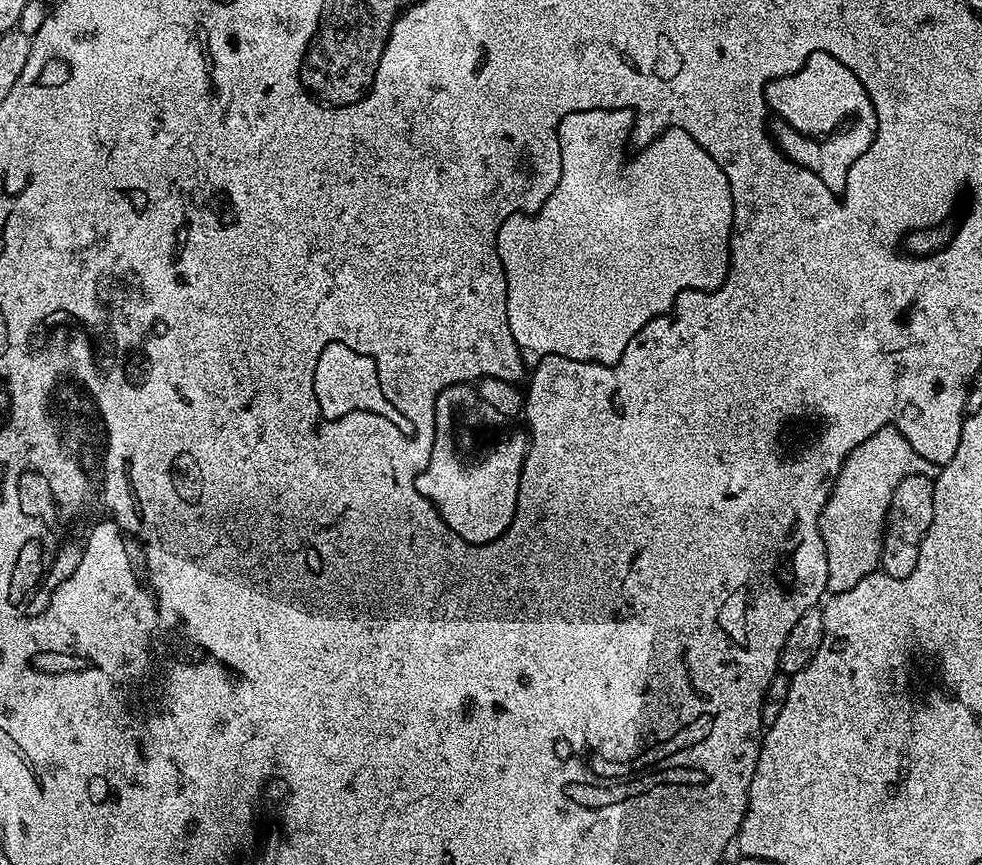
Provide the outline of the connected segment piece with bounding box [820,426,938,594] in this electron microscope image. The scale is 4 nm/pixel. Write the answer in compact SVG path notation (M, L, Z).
M891 426L870 434L864 442L854 446L844 465L835 473L830 484L828 501L822 506L820 533L826 550L829 593L845 592L862 582L871 572L880 568L880 551L891 498L902 478L908 474L935 477L937 465L931 464L918 450L906 442L898 429Z

